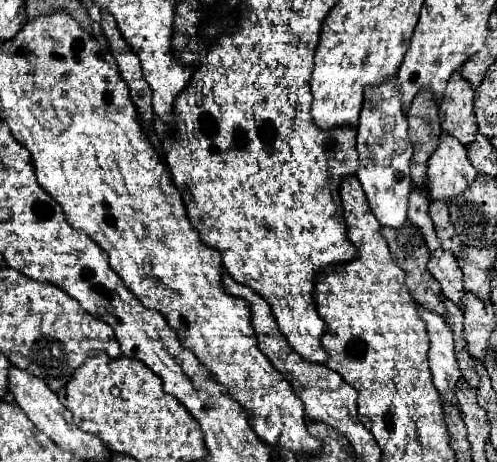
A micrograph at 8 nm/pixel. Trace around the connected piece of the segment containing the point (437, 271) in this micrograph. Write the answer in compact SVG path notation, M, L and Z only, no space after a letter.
M436 249L428 261L428 271L432 277L440 283L440 289L444 297L460 305L460 299L464 295L464 285L462 285L462 271L456 265L456 257L444 249Z

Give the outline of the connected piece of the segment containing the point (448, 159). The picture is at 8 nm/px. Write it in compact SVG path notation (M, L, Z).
M442 135L436 151L428 159L426 191L430 199L448 201L468 189L478 171L466 155L466 147L452 135Z

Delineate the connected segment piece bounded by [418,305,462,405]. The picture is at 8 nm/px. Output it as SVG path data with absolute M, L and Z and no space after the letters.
M418 305L418 315L426 323L426 331L430 337L430 349L428 349L428 365L432 371L432 381L438 389L438 393L450 401L452 405L458 405L454 391L456 383L462 377L456 355L454 355L454 343L452 343L452 331L444 323L444 319L422 305Z

